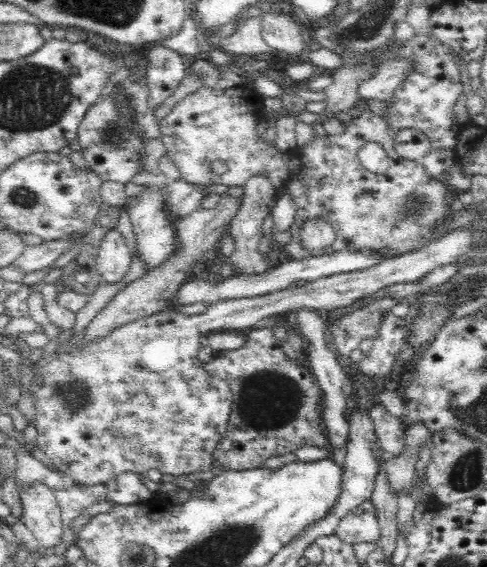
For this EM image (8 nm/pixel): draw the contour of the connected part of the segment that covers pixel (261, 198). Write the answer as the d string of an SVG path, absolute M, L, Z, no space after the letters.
M265 176L251 177L244 185L240 208L237 210L235 217L229 222L227 230L235 242L235 249L227 259L234 267L233 275L235 276L260 274L271 267L267 256L259 253L258 245L263 236L261 229L263 219L272 212L273 206L279 197L276 191L277 189L274 189Z

